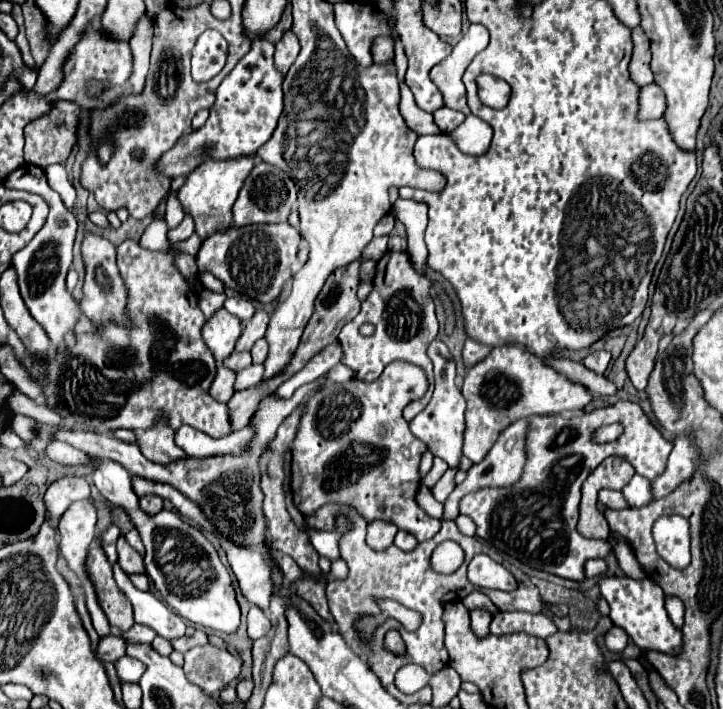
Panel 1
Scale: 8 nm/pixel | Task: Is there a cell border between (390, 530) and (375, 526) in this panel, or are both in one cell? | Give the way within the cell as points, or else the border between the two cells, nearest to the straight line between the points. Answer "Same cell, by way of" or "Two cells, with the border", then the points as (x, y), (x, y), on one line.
Same cell, by way of (383, 527)

